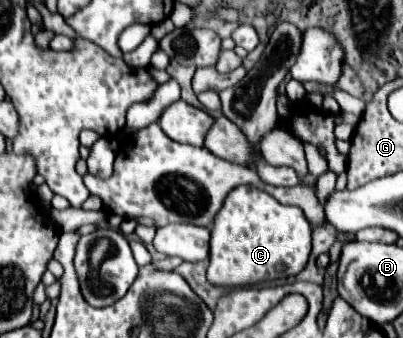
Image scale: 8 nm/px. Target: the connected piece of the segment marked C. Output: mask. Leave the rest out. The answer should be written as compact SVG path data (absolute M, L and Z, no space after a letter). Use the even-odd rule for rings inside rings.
M256 186L234 188L212 224L208 278L216 286L246 286L298 274L312 250L312 228L298 206L286 206Z

